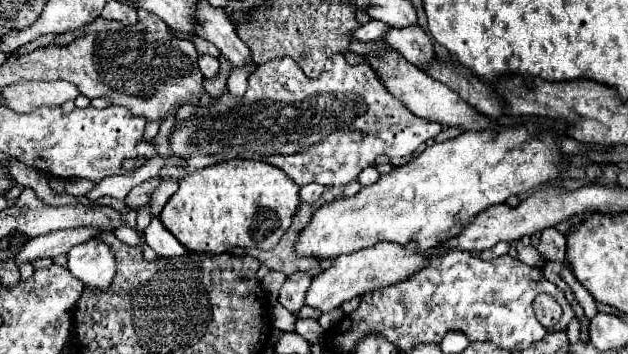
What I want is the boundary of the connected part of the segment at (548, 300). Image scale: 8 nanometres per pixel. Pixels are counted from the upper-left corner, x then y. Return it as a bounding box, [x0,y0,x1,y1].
[533,294,561,326]

